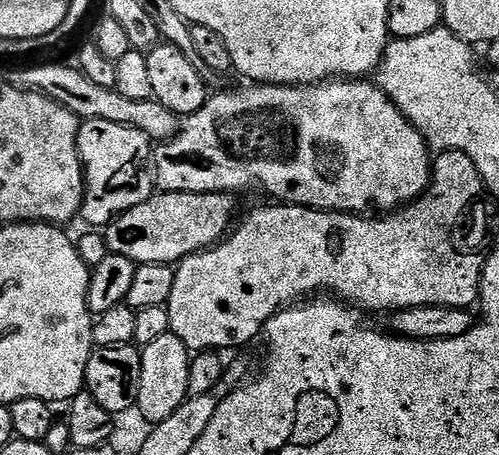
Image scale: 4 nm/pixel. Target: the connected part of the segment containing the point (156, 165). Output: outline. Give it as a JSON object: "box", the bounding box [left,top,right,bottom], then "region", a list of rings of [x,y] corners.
{"box":[153,78,431,214],"region":[[[334,78],[326,80],[320,84],[253,84],[252,86],[245,86],[249,88],[241,88],[238,92],[225,92],[222,96],[217,94],[210,95],[209,99],[205,101],[202,108],[195,114],[191,114],[183,124],[183,127],[172,140],[166,140],[158,143],[153,149],[153,170],[155,173],[155,184],[162,192],[227,192],[230,194],[238,194],[237,192],[245,192],[248,188],[265,188],[265,192],[269,196],[274,196],[274,201],[280,202],[285,206],[296,206],[299,208],[320,208],[323,212],[351,212],[354,214],[388,214],[397,211],[398,208],[412,204],[413,201],[418,200],[429,188],[429,177],[431,175],[431,149],[426,144],[424,137],[421,136],[419,130],[409,121],[405,119],[403,113],[397,108],[395,102],[379,88],[376,83],[370,82],[365,78]]]}

